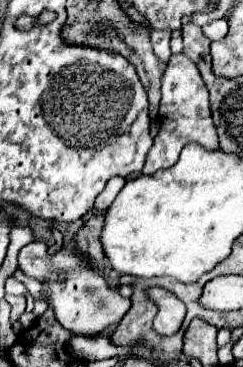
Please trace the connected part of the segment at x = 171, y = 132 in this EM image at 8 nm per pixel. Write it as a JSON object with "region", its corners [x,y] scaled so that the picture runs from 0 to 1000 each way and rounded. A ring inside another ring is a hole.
{"region":[[[749,144],[708,150],[667,204],[667,275],[658,275],[658,357],[634,373],[634,395],[601,422],[593,477],[626,477],[650,460],[691,460],[733,439],[733,422],[765,390],[823,390],[848,406],[897,406],[897,368],[872,335],[856,292],[856,243],[807,188],[807,177]]]}

